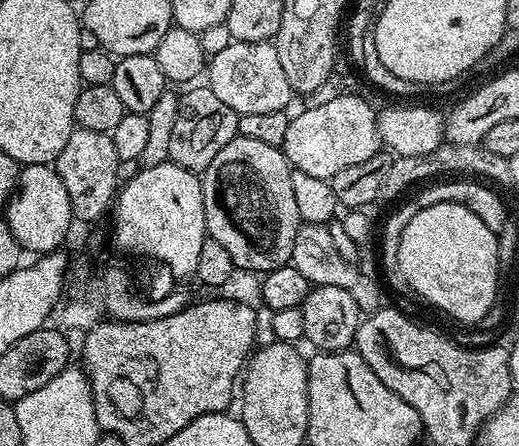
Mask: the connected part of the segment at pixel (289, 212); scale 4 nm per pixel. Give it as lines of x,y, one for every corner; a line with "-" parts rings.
236,135
209,167
201,174
203,182
203,202
205,203
205,223
207,236
217,239
233,255
236,270
252,269
258,275
272,273
282,265
288,264
293,255
294,239
297,238
299,212
297,199
293,196
293,170
282,148
269,147
258,139
245,139

